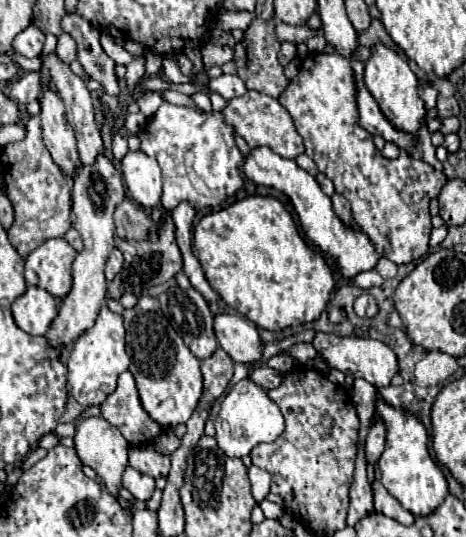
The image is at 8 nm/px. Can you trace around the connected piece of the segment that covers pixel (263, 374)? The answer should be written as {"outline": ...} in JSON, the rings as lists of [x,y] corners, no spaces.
{"outline":[[[266,365],[254,367],[254,369],[250,371],[248,379],[252,379],[252,381],[254,381],[256,385],[260,385],[262,389],[274,389],[274,387],[278,387],[278,385],[282,383],[282,375],[280,375],[278,371],[274,371],[274,369],[266,367]]]}

